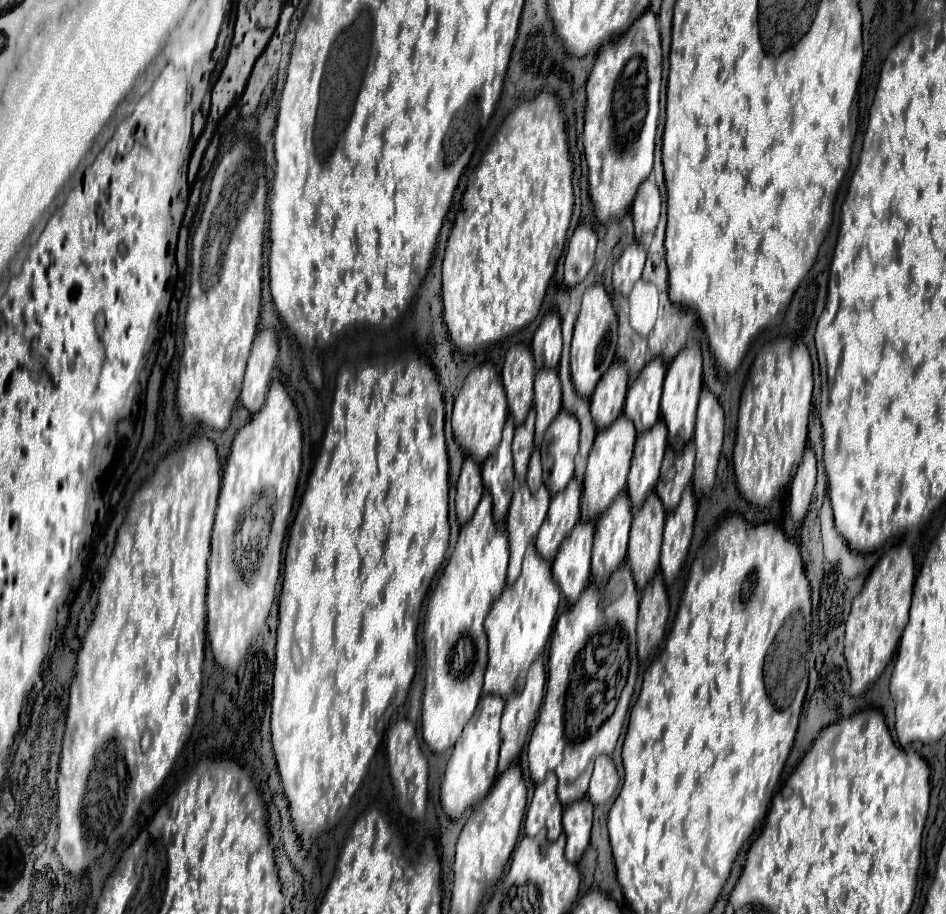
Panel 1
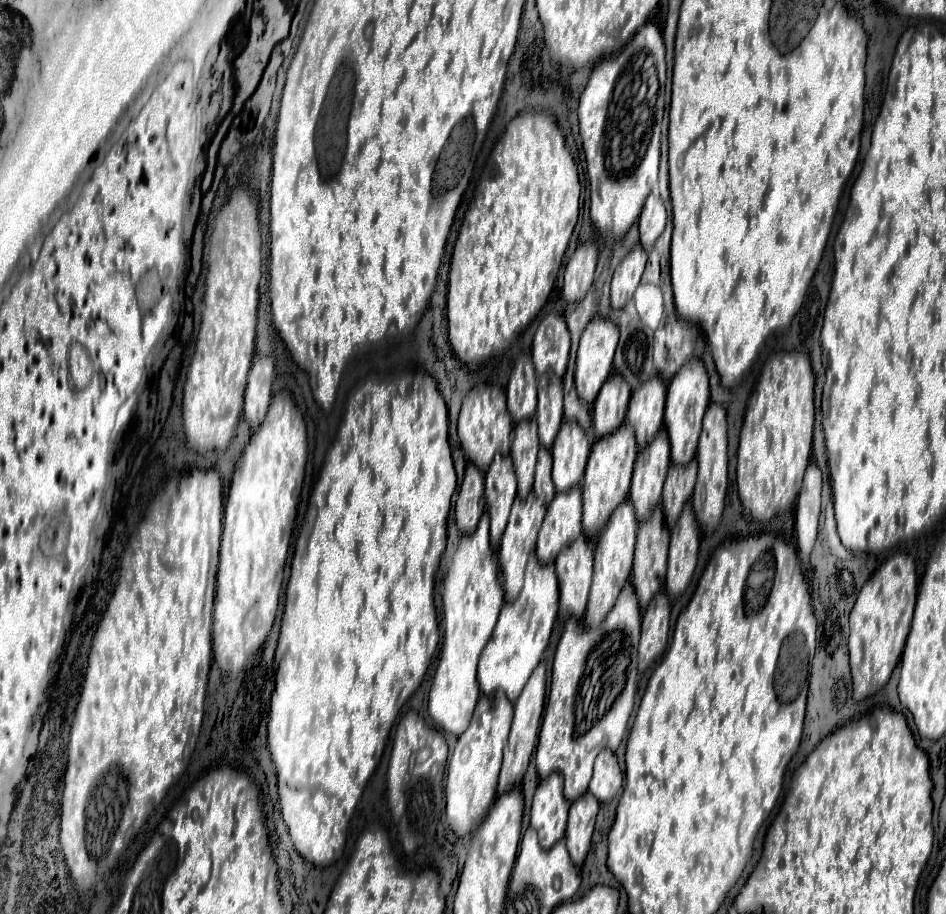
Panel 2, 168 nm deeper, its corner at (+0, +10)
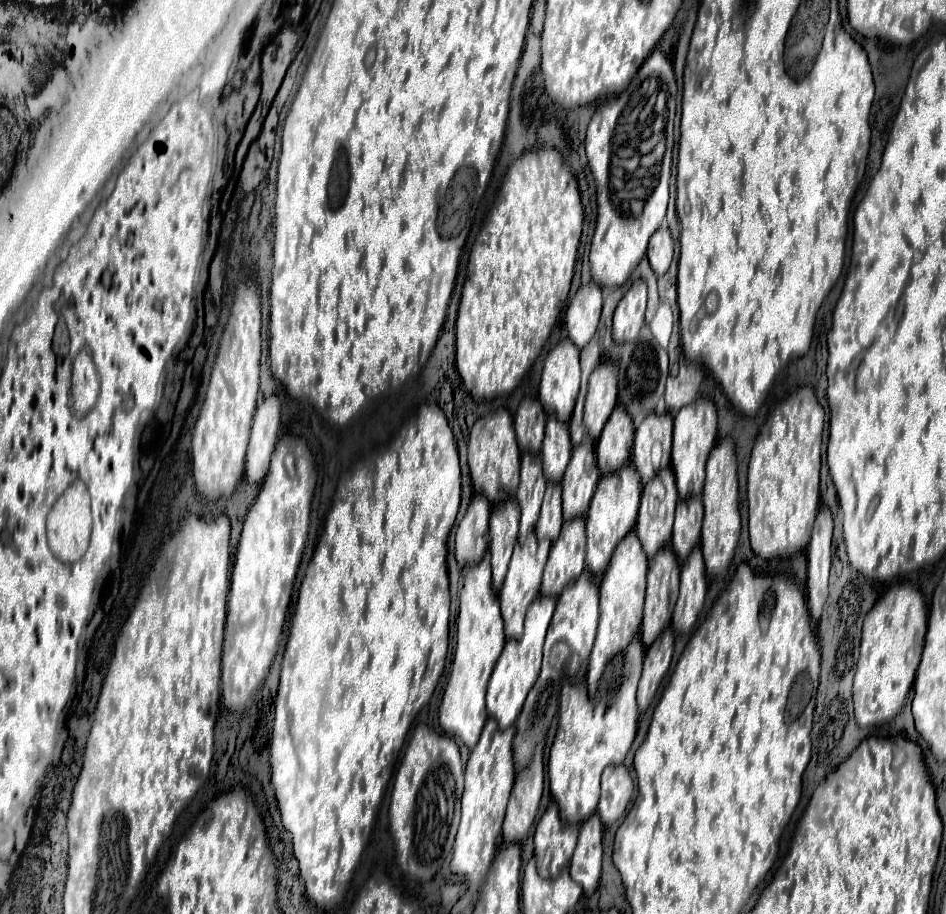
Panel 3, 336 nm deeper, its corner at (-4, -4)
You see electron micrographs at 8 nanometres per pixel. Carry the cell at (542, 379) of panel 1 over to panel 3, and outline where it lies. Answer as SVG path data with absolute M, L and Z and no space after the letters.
M550 415L546 423L546 437L542 447L542 465L544 465L546 481L550 483L562 481L570 455L572 455L572 443L570 443L568 425L558 423L558 419L552 419Z

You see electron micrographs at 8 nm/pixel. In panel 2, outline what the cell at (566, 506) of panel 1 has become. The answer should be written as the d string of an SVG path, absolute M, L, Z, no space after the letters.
M580 487L556 493L548 505L542 529L536 541L536 557L540 563L554 563L560 549L572 543L582 533Z

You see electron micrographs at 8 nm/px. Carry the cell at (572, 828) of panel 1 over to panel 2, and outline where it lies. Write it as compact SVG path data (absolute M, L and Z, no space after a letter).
M592 793L582 795L570 805L568 827L566 827L566 847L572 857L572 863L578 867L584 863L586 853L590 849L596 813L598 813L598 801L592 797Z

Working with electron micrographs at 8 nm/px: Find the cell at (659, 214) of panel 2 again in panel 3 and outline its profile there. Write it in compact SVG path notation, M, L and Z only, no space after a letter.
M664 223L650 239L648 245L648 261L652 271L660 277L668 271L670 263L672 263L672 255L674 255L674 241L672 235L668 231L668 225Z

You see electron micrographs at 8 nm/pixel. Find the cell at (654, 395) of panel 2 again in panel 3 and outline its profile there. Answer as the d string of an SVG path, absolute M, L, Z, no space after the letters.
M648 415L636 429L632 465L640 475L640 483L646 485L660 469L670 467L672 451L672 415Z

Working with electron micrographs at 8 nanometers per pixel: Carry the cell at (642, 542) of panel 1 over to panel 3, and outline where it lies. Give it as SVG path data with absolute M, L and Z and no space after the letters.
M664 547L648 567L648 591L642 621L642 643L650 647L654 639L670 625L672 609L678 599L680 563L670 547Z

